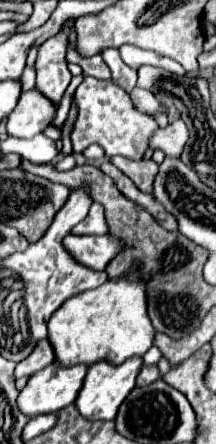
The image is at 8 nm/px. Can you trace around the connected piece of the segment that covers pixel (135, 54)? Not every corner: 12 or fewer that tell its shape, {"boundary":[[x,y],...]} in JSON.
{"boundary":[[121,45],[121,59],[133,69],[141,63],[185,75],[173,59],[143,50]]}

